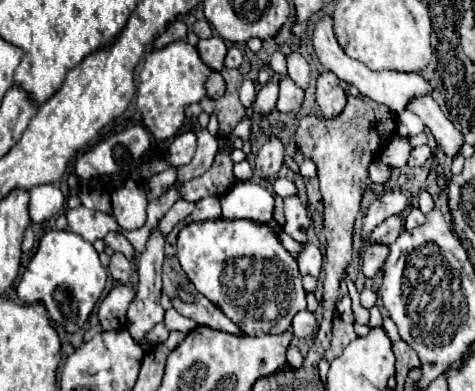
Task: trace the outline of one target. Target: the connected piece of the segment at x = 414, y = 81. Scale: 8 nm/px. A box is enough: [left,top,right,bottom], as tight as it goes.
[312,16,432,114]

